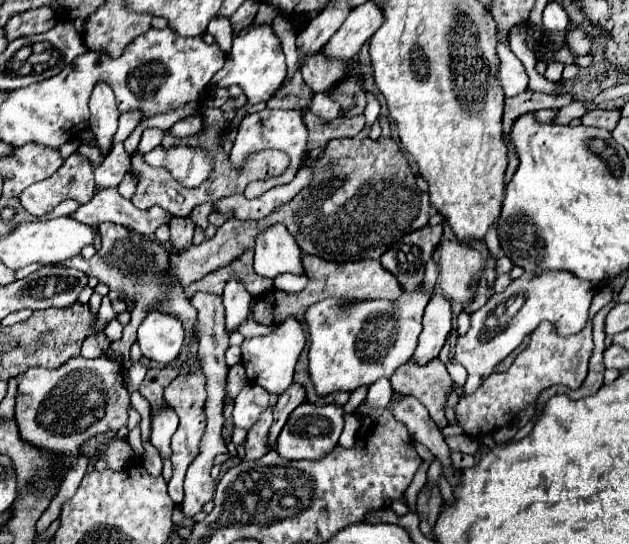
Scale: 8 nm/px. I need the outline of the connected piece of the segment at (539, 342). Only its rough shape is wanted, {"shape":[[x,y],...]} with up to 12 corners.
{"shape":[[597,290],[587,326],[559,338],[541,322],[511,368],[459,398],[465,434],[493,434],[555,384],[579,388],[591,320],[613,300]]}

